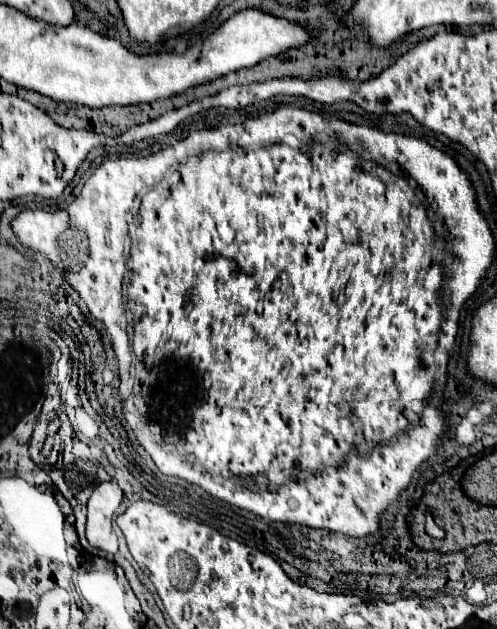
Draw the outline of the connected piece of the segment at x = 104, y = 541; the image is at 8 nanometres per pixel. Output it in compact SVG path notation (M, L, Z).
M114 481L98 485L88 499L88 521L86 539L92 547L106 553L118 551L118 537L112 529L112 515L122 501L122 489Z

